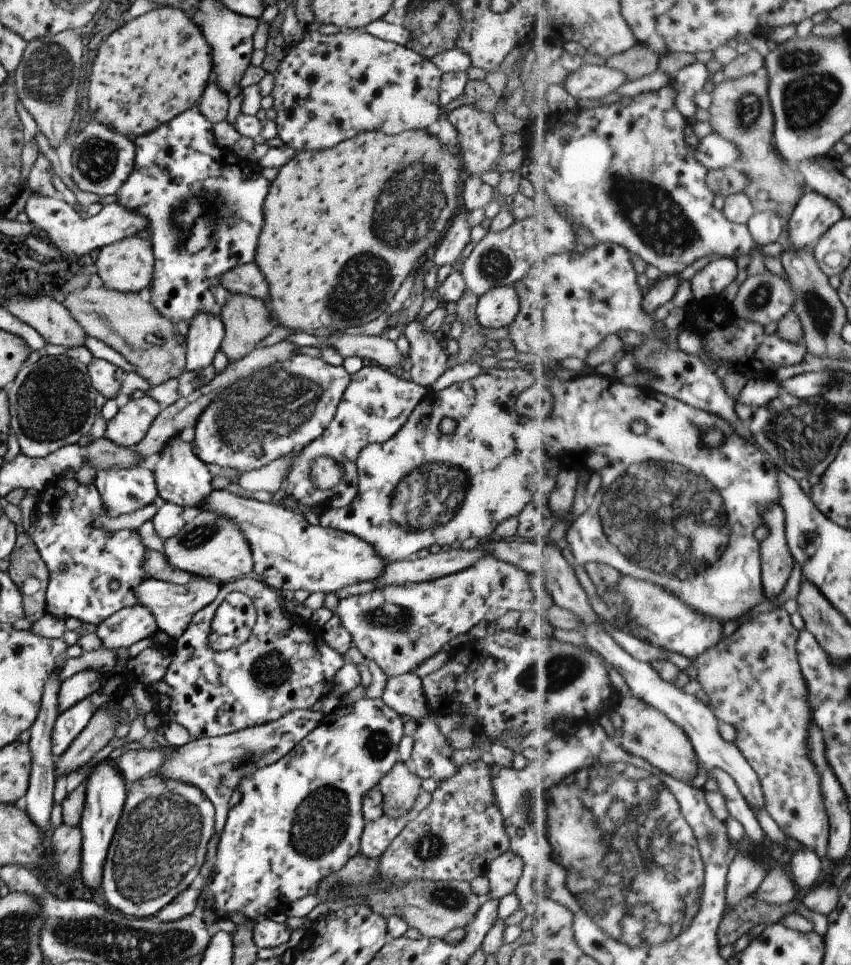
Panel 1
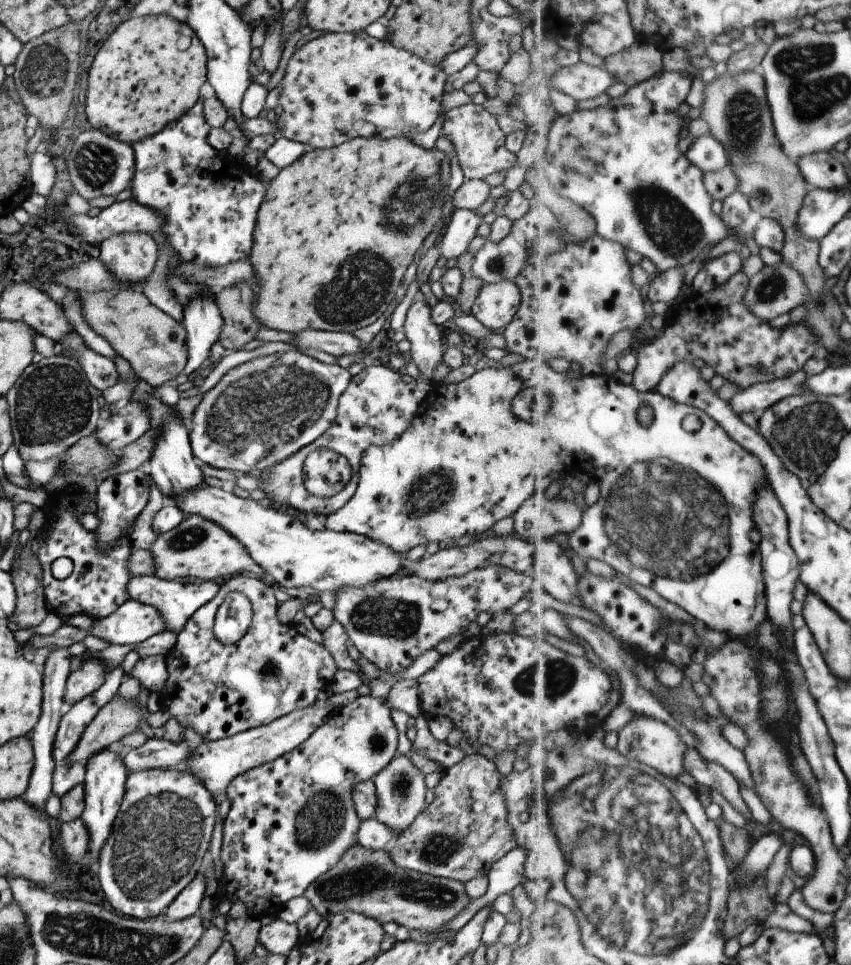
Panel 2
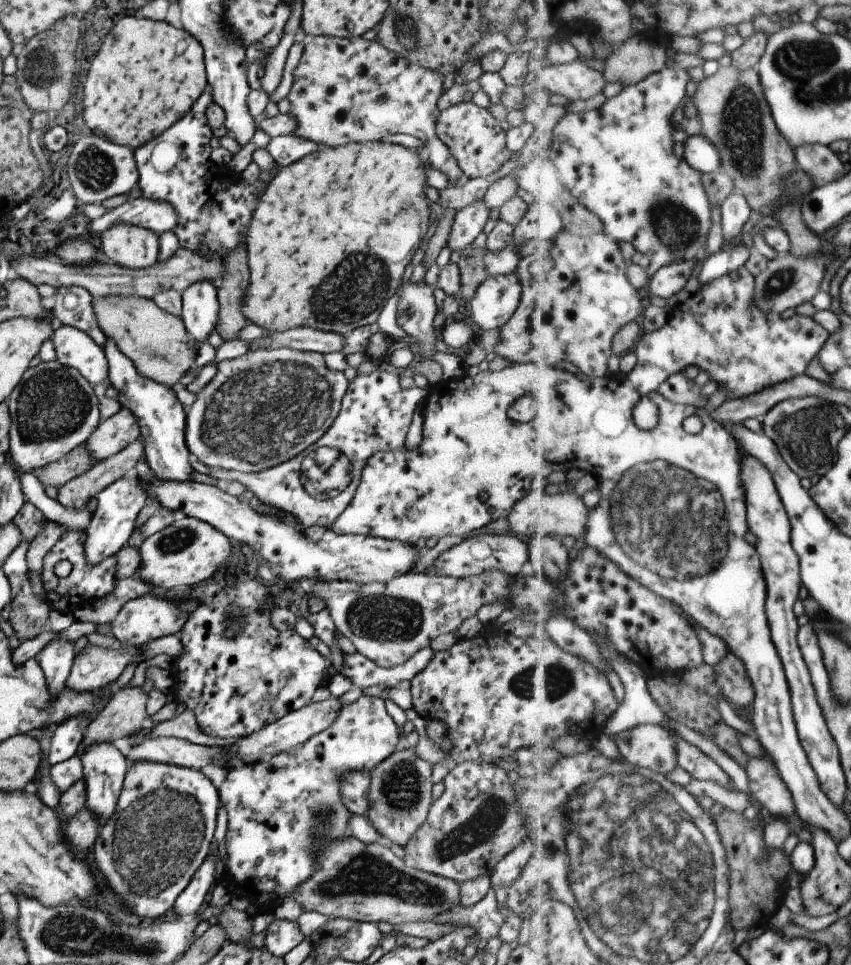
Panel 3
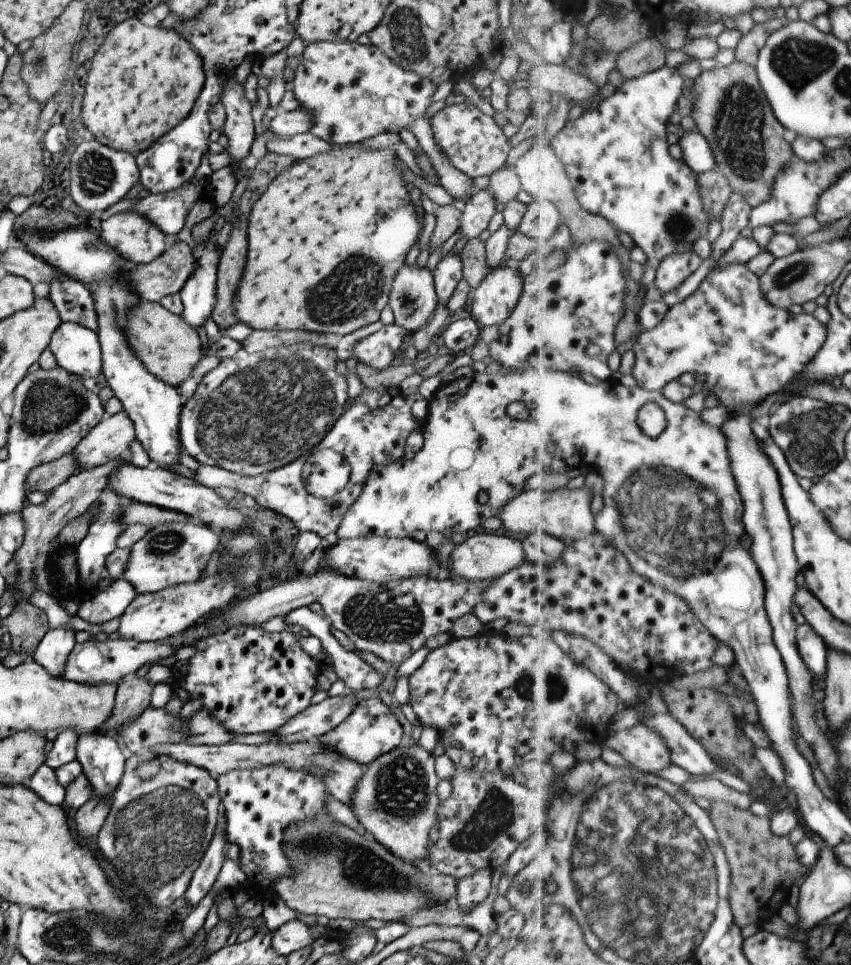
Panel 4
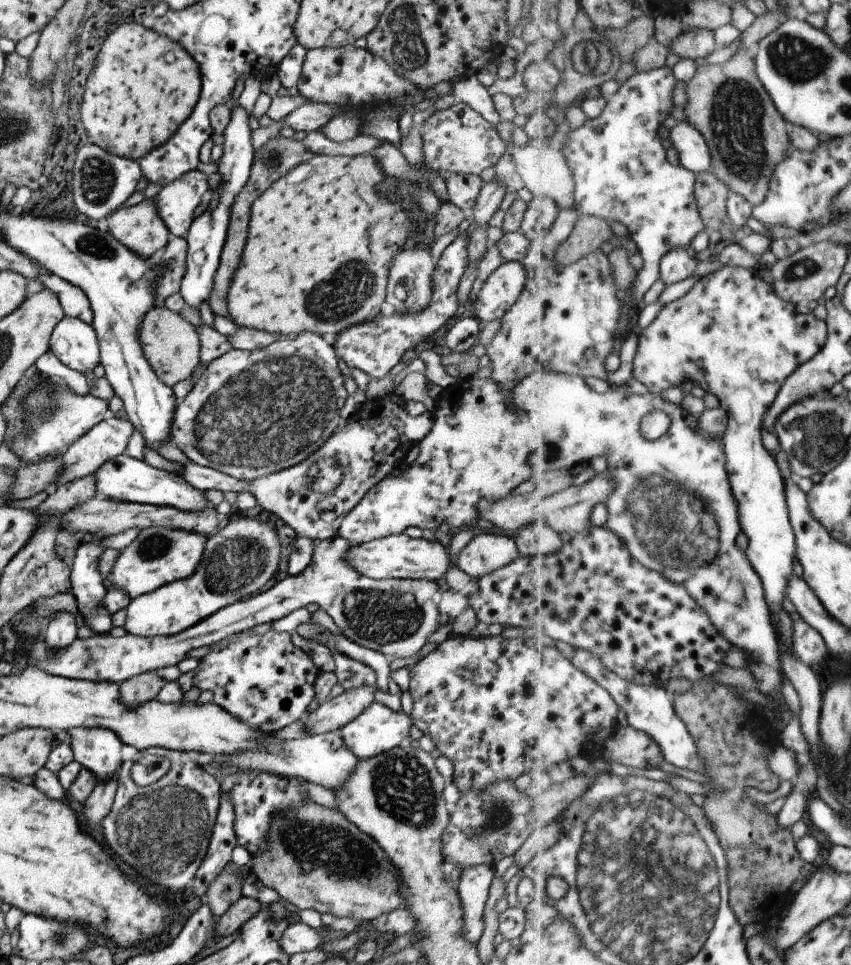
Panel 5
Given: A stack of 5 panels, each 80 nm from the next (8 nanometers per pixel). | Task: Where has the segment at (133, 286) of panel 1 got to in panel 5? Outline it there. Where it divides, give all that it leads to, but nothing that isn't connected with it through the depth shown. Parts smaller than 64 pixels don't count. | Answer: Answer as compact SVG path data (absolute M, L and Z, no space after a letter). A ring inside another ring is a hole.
M151 198L119 208L106 220L107 231L116 241L145 258L159 252L170 236Z

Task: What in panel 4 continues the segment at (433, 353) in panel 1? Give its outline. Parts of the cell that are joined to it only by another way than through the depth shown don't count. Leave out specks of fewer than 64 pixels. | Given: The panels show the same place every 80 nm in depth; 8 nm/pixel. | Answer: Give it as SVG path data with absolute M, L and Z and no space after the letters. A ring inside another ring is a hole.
M403 263L395 272L386 302L394 323L412 334L429 322L435 310L436 294L427 267Z

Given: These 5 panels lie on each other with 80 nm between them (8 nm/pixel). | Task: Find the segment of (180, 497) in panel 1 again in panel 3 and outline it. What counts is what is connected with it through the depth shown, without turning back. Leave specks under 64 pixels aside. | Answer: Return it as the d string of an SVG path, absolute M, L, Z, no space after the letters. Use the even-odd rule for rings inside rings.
M104 336L102 346L107 361L107 376L109 386L117 392L118 404L131 411L136 418L140 430L139 440L143 445L144 459L153 476L168 481L191 481L189 474L189 452L184 441L184 426L186 408L179 403L170 387L152 381L139 374L139 371L114 343L113 339Z

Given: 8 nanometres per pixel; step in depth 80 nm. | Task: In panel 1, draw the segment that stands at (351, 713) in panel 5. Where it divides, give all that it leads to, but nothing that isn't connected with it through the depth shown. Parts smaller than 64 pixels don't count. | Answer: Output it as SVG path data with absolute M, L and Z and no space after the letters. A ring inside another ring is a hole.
M294 709L269 723L248 727L227 735L191 739L179 748L173 747L171 756L157 768L155 775L199 788L214 807L213 829L215 834L220 834L229 810L229 798L236 790L239 780L285 756L287 752L293 750L299 740L310 734L311 730L325 718L320 711Z

